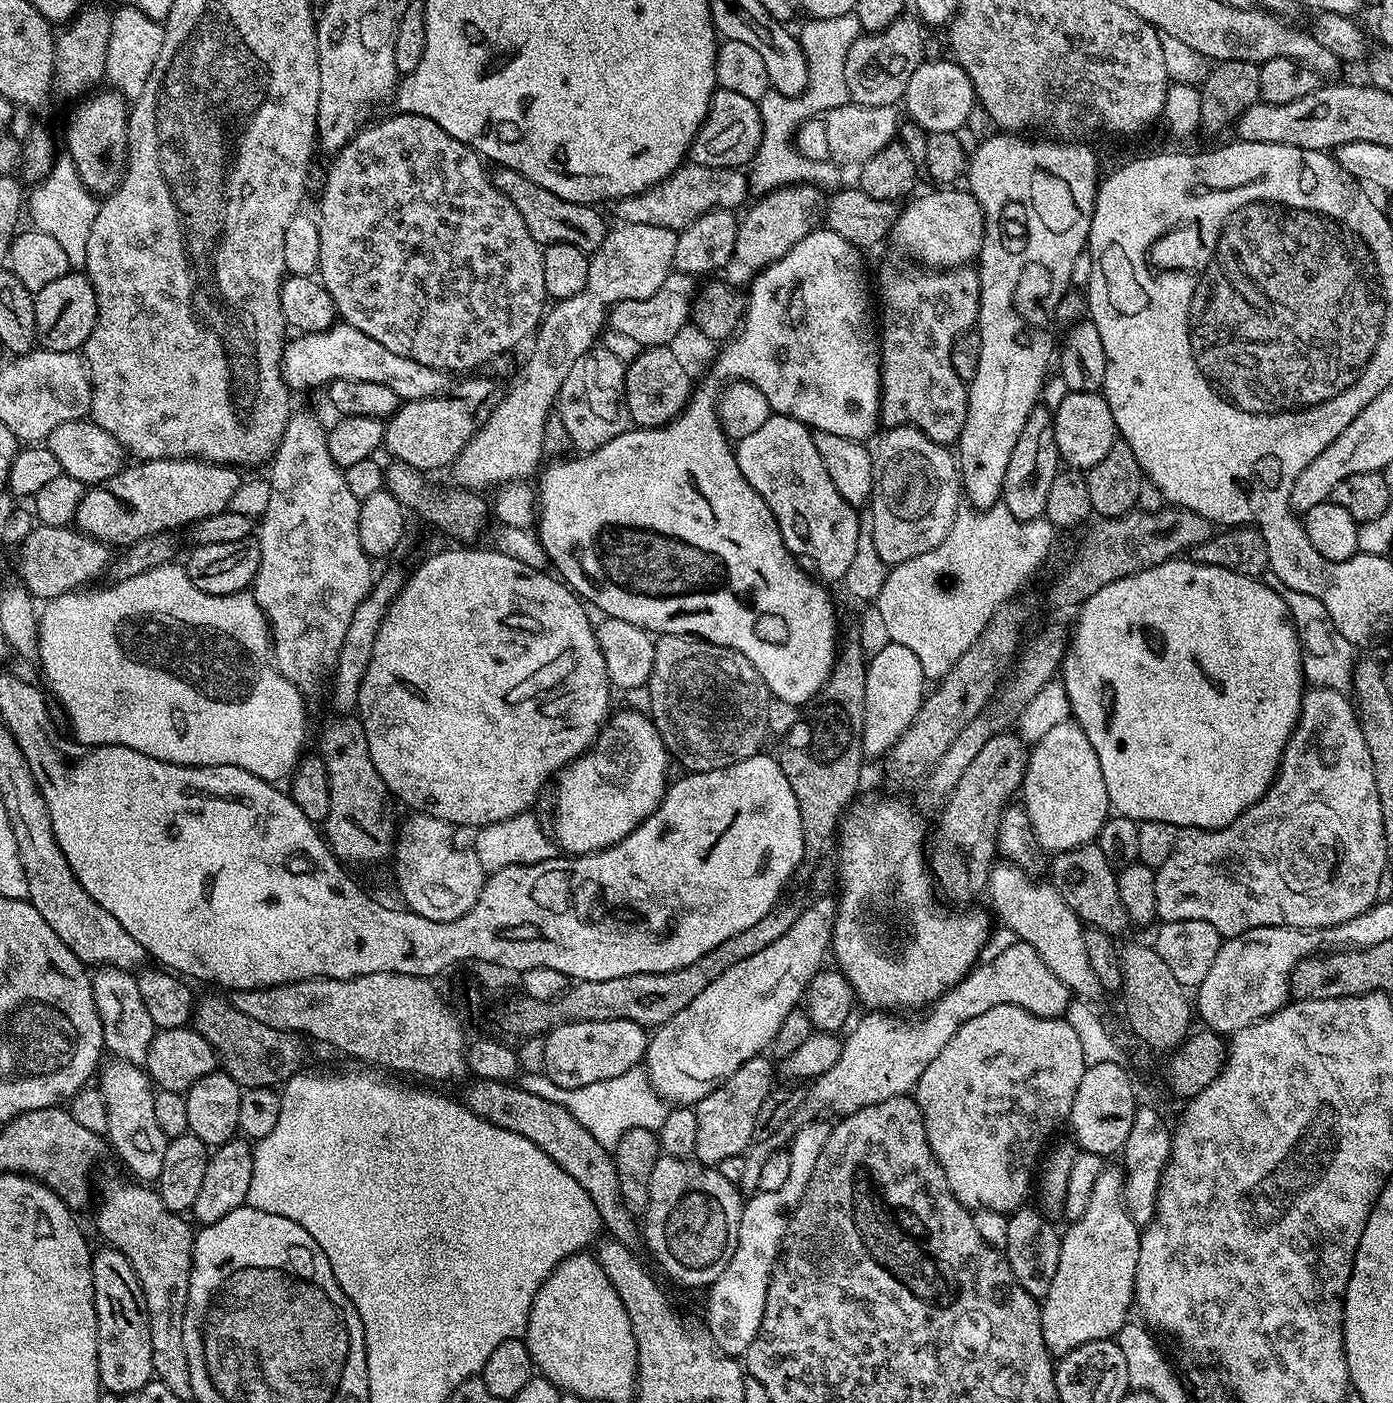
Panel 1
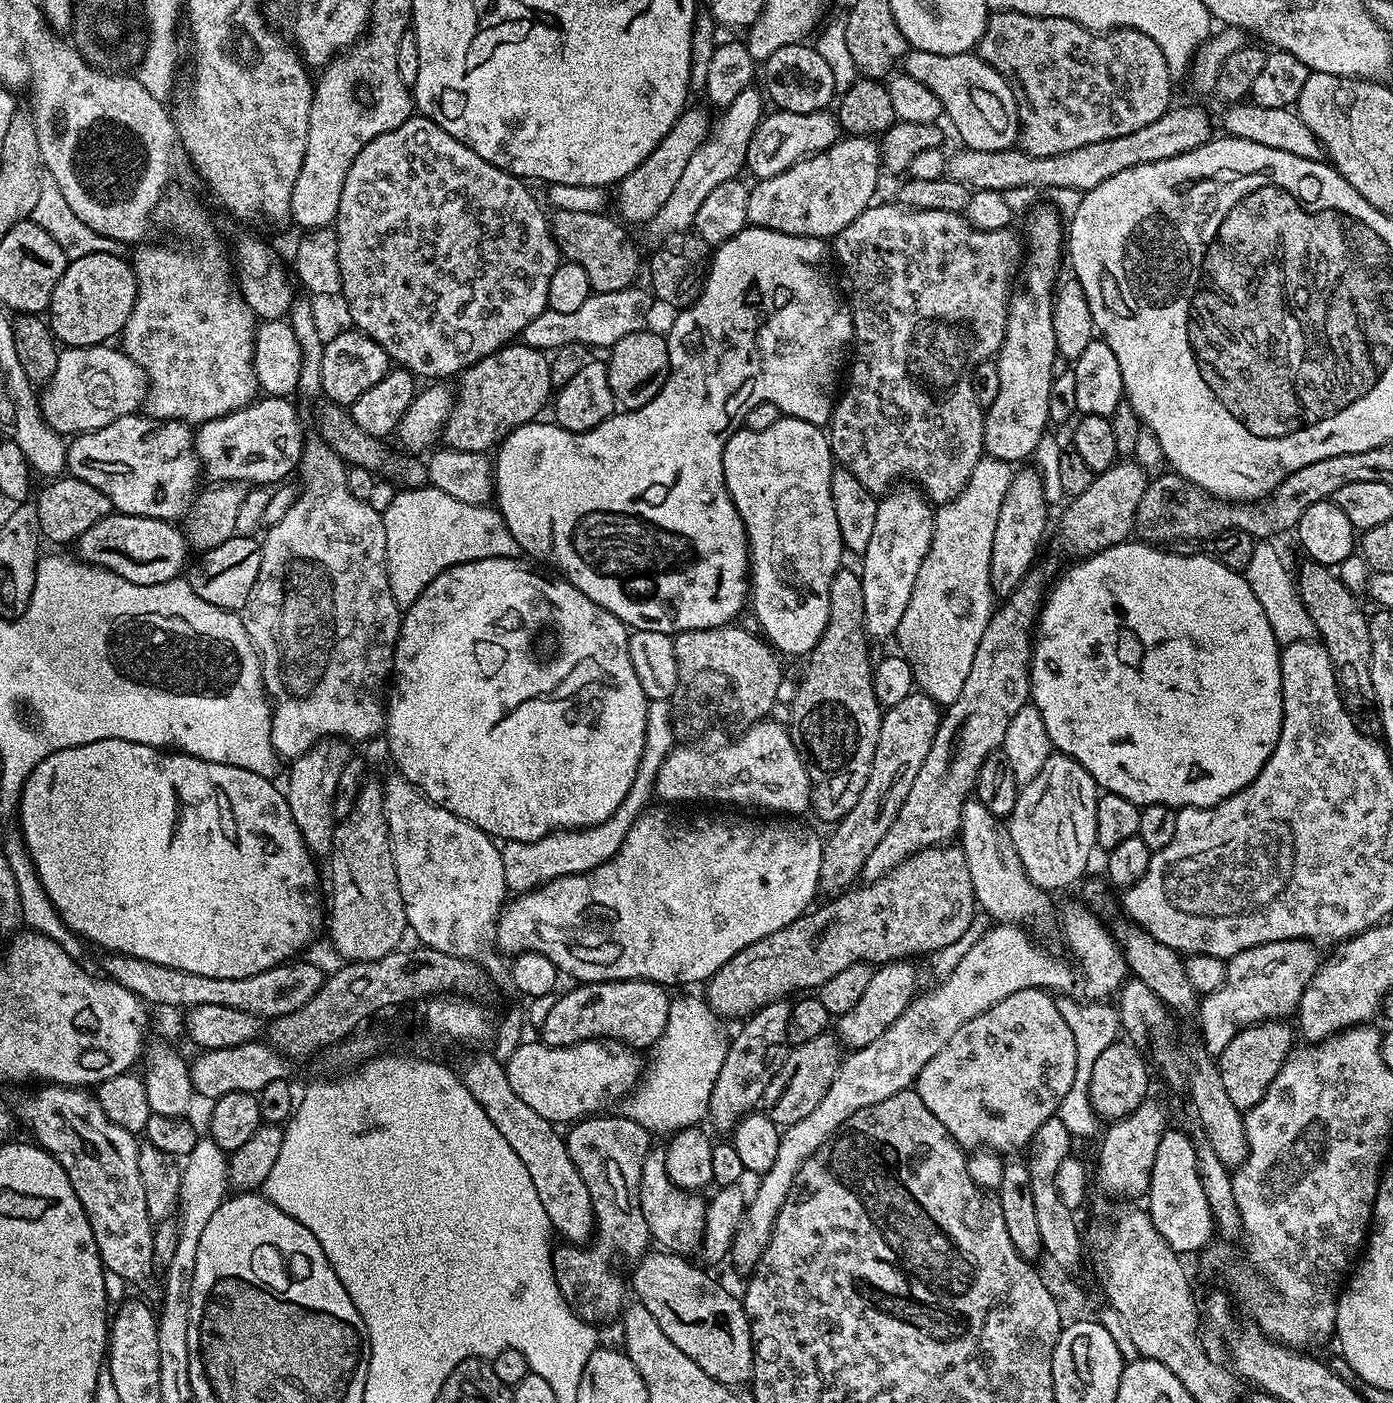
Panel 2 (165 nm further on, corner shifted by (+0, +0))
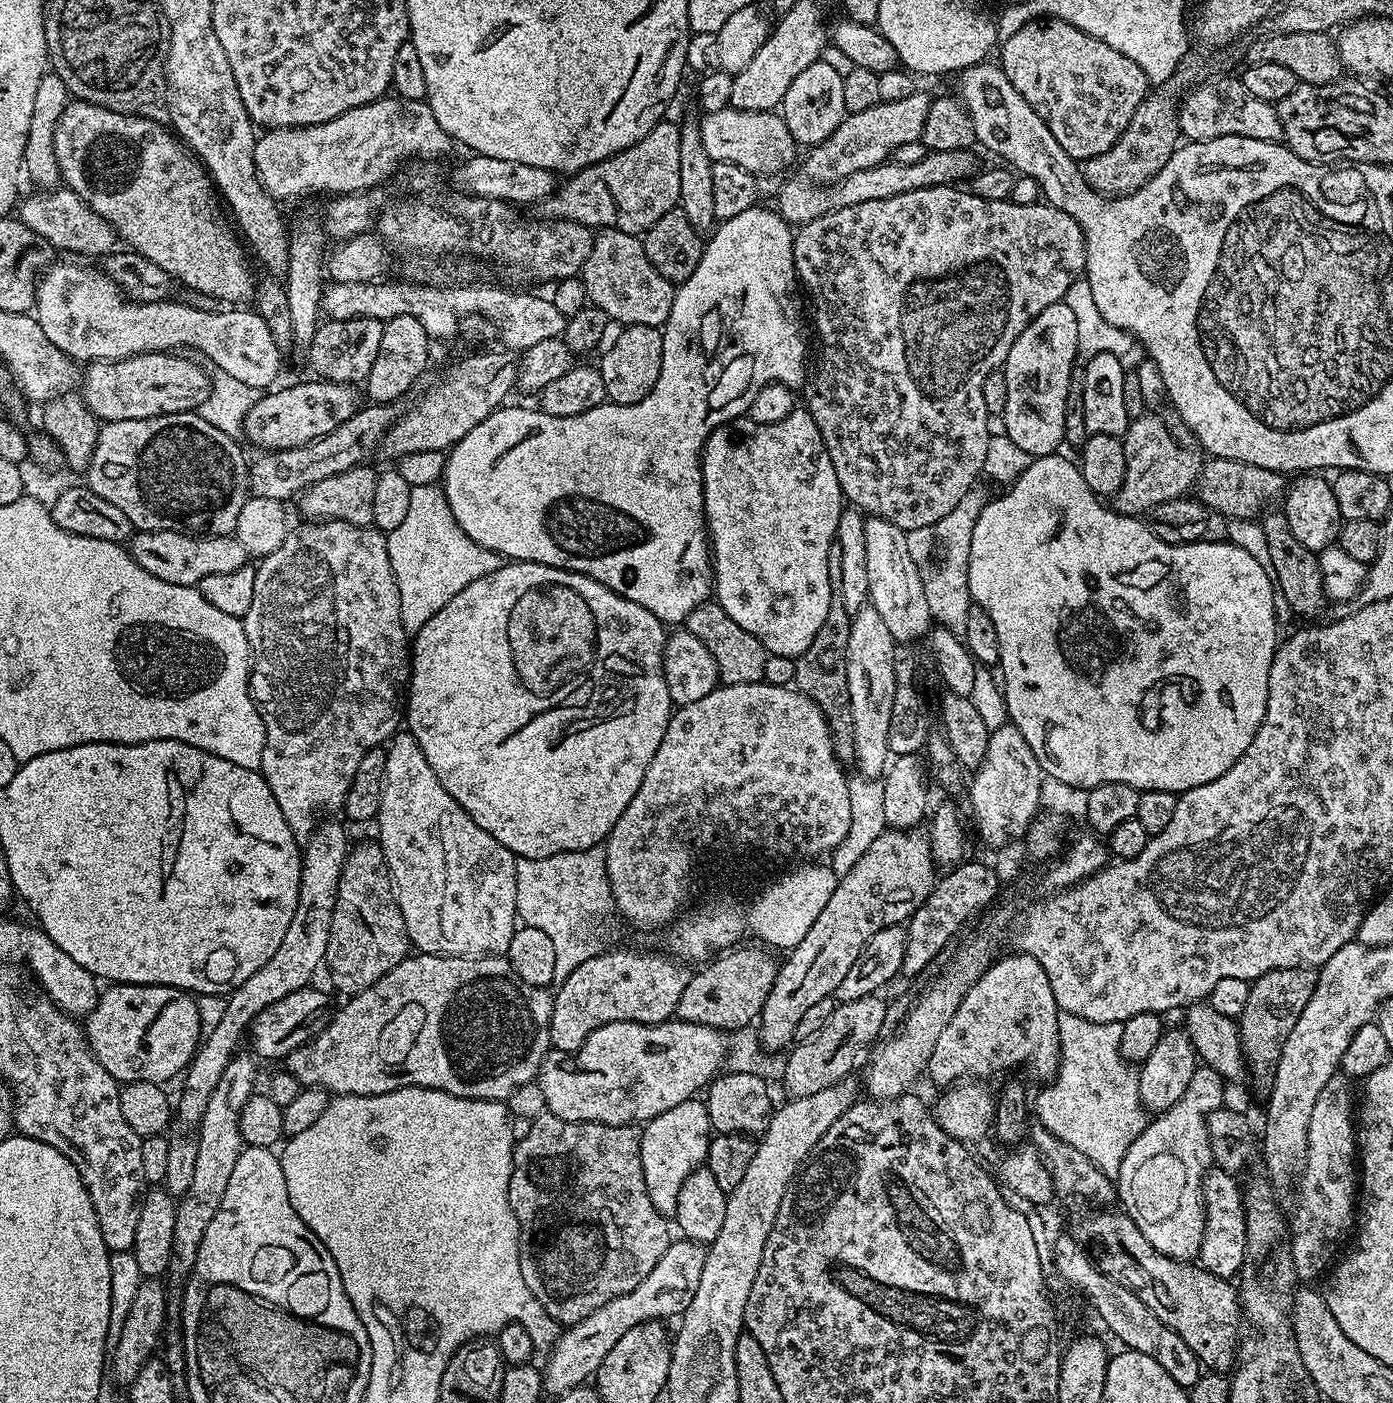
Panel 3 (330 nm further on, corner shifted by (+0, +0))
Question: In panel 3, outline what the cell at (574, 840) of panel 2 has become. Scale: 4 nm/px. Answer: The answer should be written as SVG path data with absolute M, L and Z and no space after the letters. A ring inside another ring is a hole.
M597 846L577 852L554 854L550 858L517 859L516 885L518 886L516 914L519 923L534 926L534 930L543 930L550 937L550 943L554 945L552 984L558 986L566 982L566 978L570 978L570 974L574 974L574 970L578 970L582 962L600 955L602 951L600 939L604 936L604 919L614 910L612 891L606 874L606 850L602 846Z

